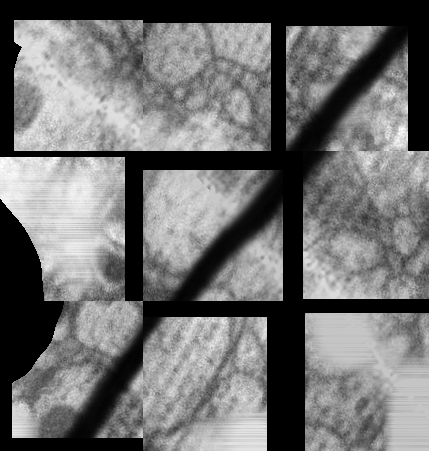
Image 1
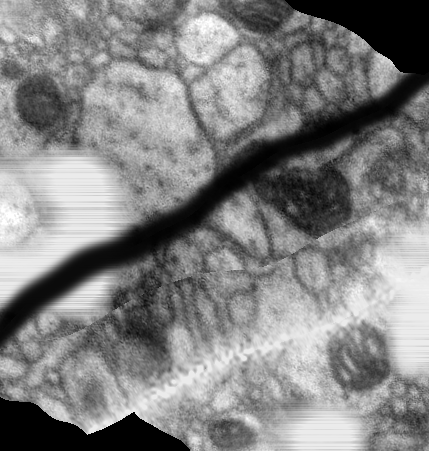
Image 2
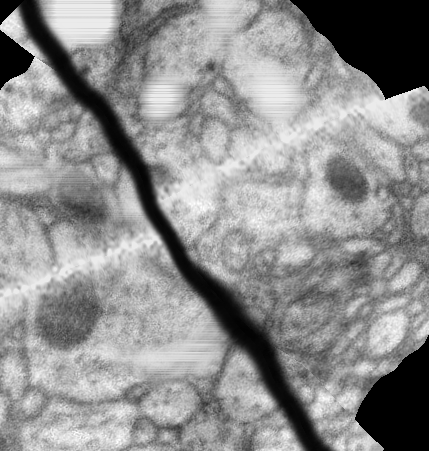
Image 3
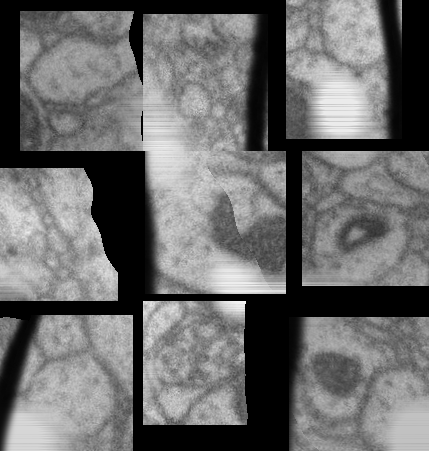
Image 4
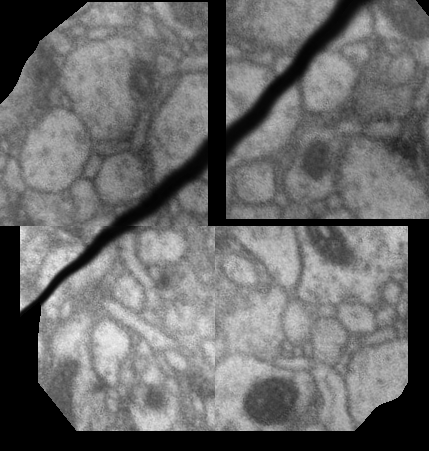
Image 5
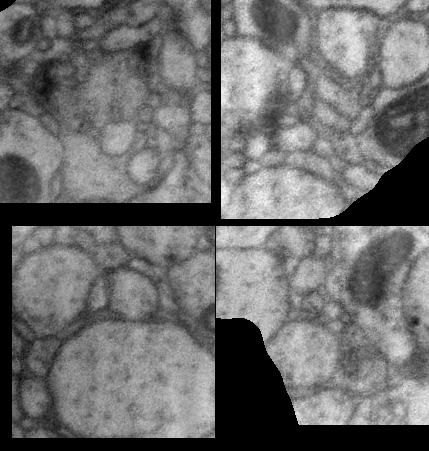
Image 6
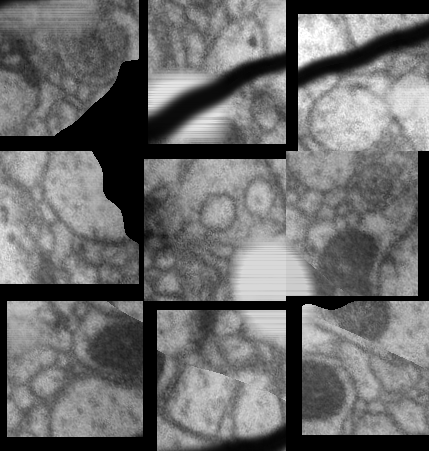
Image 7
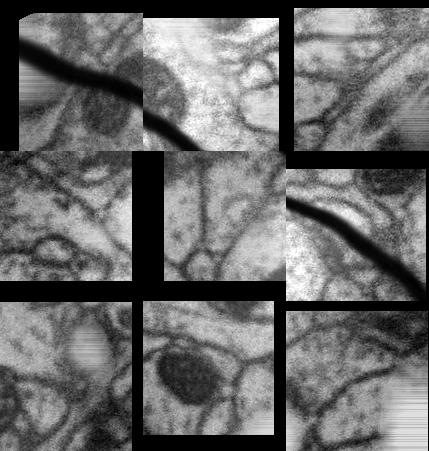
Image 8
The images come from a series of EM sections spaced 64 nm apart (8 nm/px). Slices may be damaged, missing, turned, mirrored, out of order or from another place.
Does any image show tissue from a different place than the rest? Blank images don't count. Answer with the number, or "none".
8

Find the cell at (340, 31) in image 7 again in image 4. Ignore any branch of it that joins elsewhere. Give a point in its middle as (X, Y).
(356, 30)

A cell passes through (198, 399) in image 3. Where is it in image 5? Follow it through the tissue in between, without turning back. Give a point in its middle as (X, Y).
(122, 177)

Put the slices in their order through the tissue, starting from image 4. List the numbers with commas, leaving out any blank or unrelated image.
4, 3, 1, 5, 6, 7, 2

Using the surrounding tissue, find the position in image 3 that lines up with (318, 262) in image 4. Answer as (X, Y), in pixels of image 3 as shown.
(373, 236)

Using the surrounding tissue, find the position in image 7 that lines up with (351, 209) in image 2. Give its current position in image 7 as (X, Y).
(346, 228)

